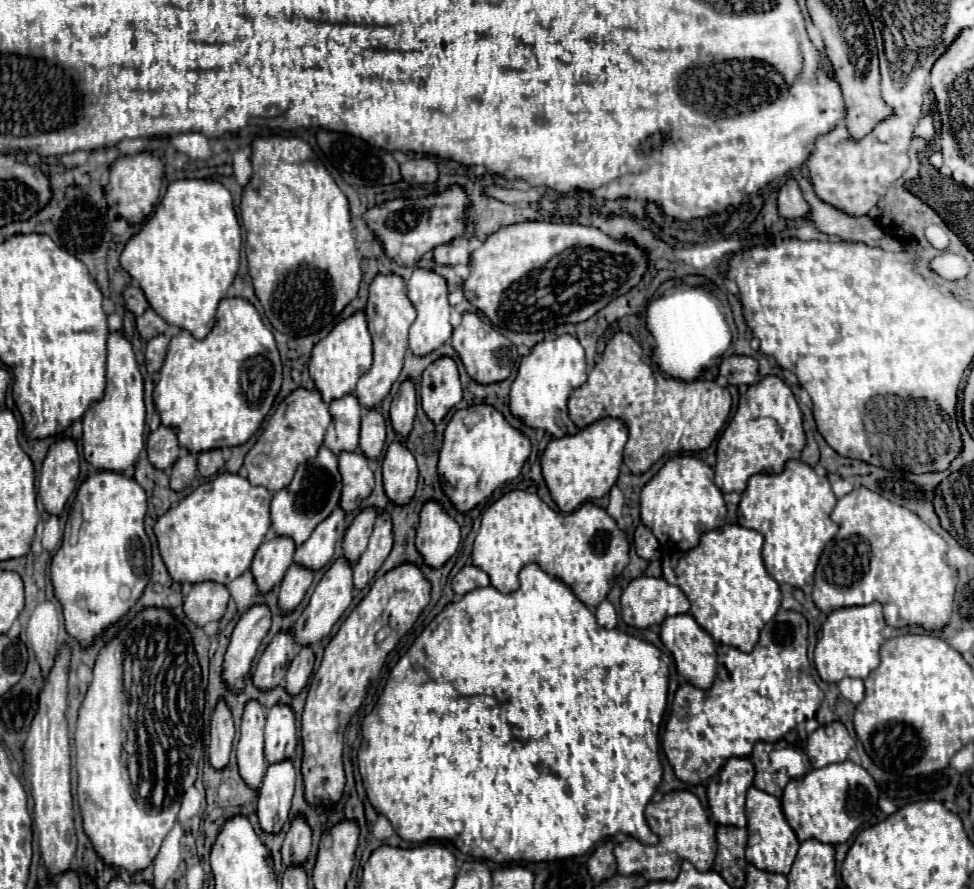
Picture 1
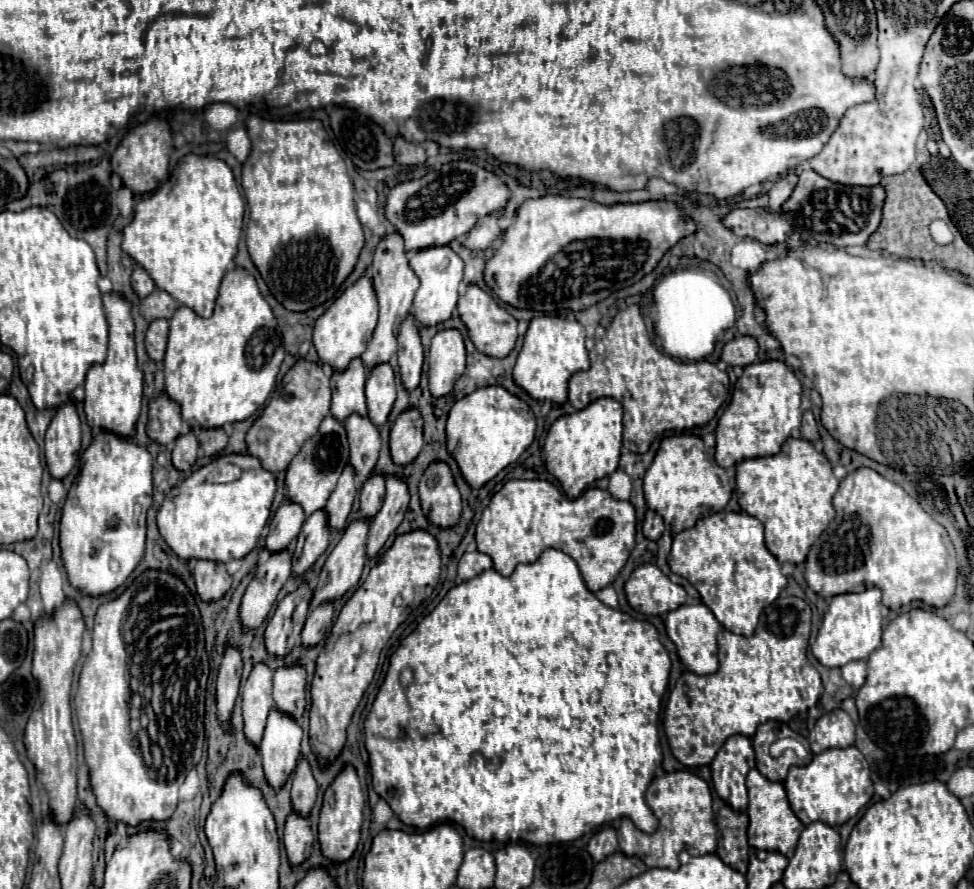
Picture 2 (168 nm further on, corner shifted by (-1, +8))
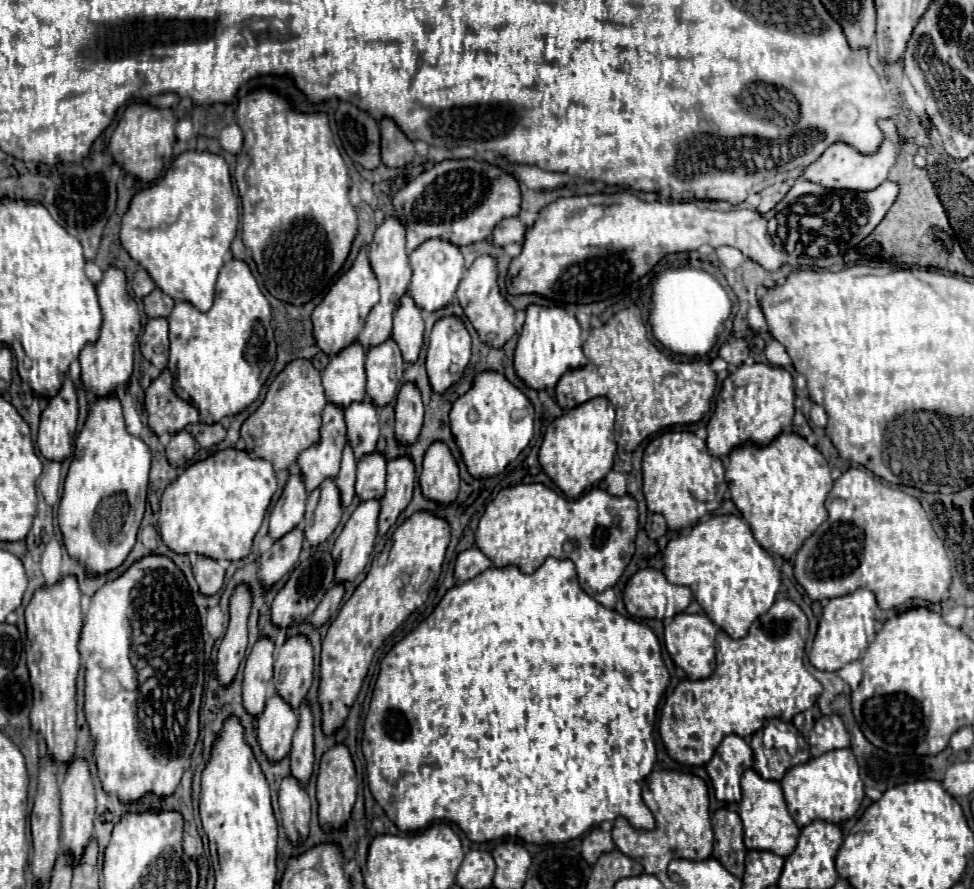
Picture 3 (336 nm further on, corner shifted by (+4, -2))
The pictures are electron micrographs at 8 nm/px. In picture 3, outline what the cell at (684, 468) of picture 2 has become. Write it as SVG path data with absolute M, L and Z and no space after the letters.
M663 432L653 438L643 456L643 494L649 512L663 514L671 532L695 526L701 518L713 514L727 492L725 470L719 458L713 458L707 444L691 432Z

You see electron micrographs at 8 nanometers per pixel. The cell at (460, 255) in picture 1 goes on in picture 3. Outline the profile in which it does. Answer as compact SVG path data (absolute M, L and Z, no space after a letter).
M517 216L513 218L507 218L507 220L501 220L491 236L487 238L489 242L493 242L495 246L507 246L507 244L513 244L513 242L523 242L523 234L525 234L525 226L517 220Z

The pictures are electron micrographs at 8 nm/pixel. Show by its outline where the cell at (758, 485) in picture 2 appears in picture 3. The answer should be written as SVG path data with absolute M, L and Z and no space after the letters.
M779 434L769 446L735 448L727 458L725 482L733 504L751 526L755 540L785 560L827 520L825 498L833 486L827 460L797 434Z

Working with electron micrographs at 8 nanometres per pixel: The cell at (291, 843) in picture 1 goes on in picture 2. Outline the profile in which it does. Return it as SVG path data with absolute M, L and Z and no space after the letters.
M304 756L298 758L292 782L292 810L308 816L310 808L316 800L316 780L312 776L312 768Z

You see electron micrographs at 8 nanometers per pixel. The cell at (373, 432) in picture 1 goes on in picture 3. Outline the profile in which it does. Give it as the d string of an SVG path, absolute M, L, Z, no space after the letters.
M387 340L387 344L381 344L379 348L371 348L367 352L365 372L367 396L371 404L383 408L395 398L397 384L403 376L403 368L405 364L401 360L401 352L393 340Z

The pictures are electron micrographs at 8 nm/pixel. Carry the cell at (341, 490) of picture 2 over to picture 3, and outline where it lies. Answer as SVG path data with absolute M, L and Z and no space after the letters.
M347 444L345 450L343 450L343 460L341 460L341 470L335 478L335 484L337 484L337 490L341 494L341 506L347 508L355 496L355 468L357 468L357 460L353 456L353 450L351 446Z

